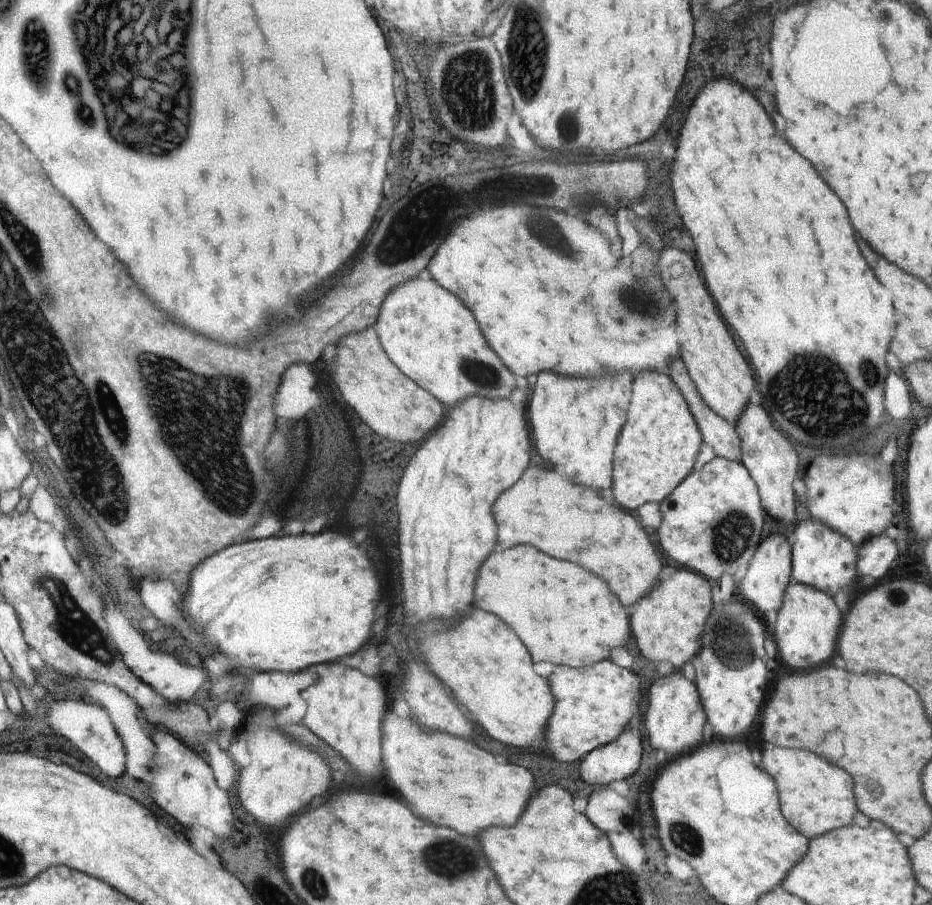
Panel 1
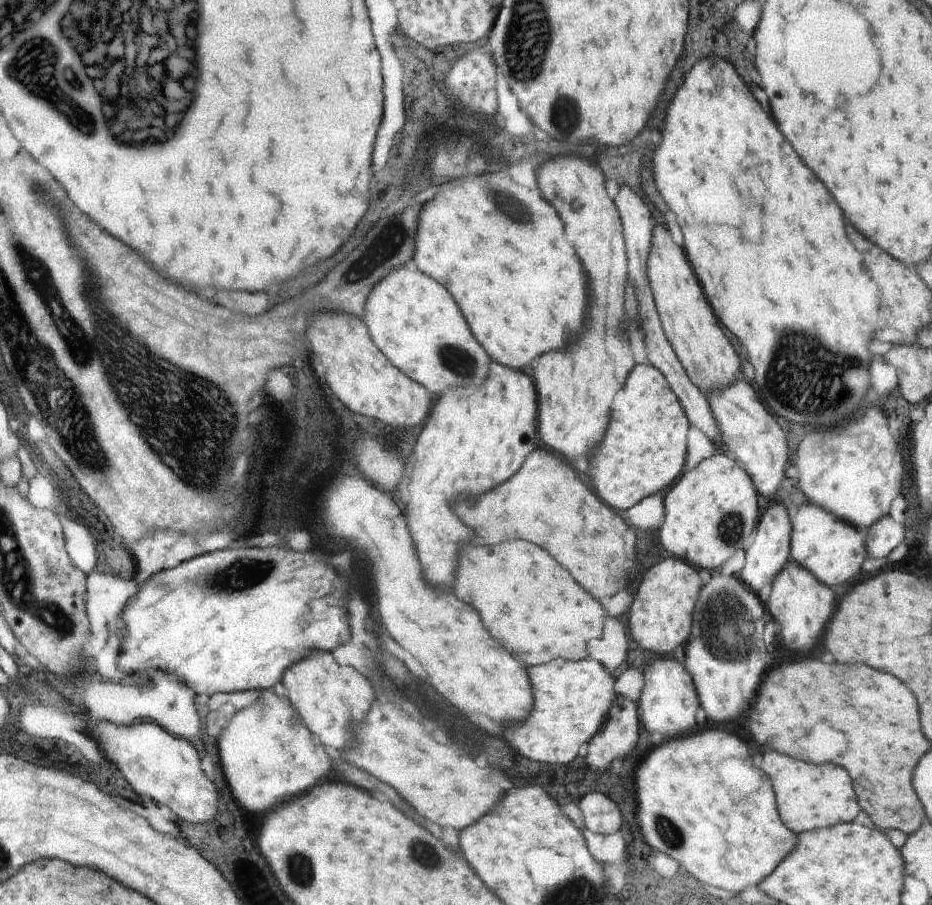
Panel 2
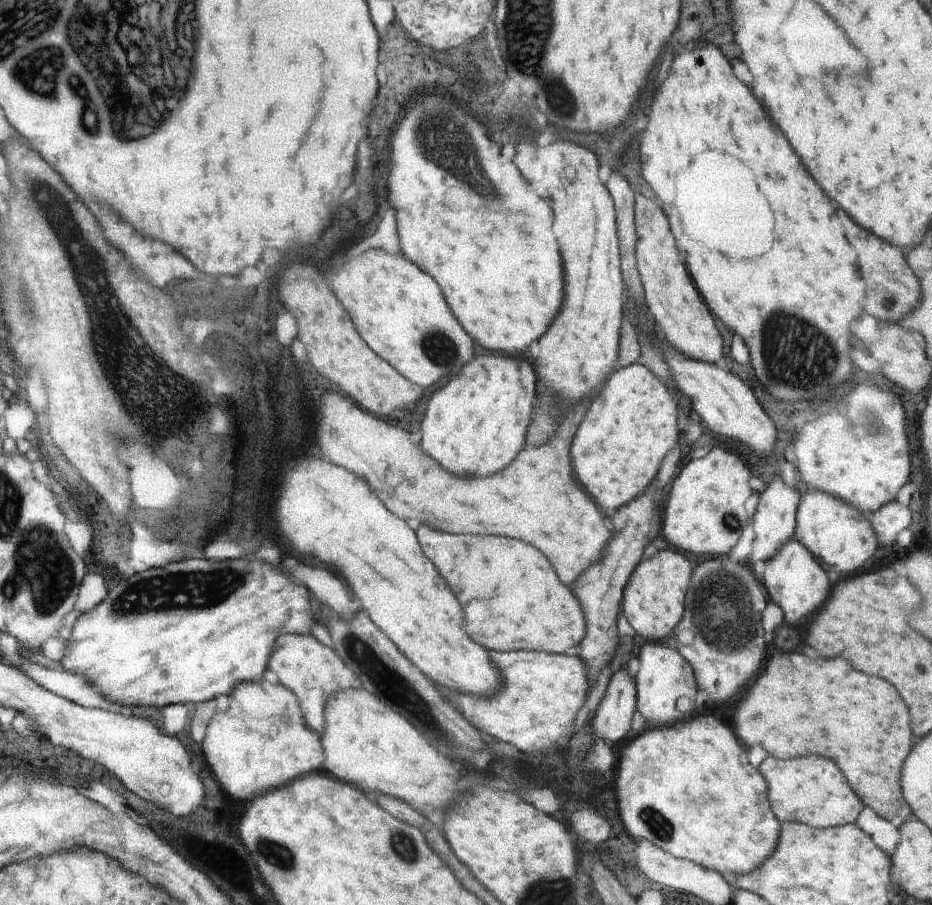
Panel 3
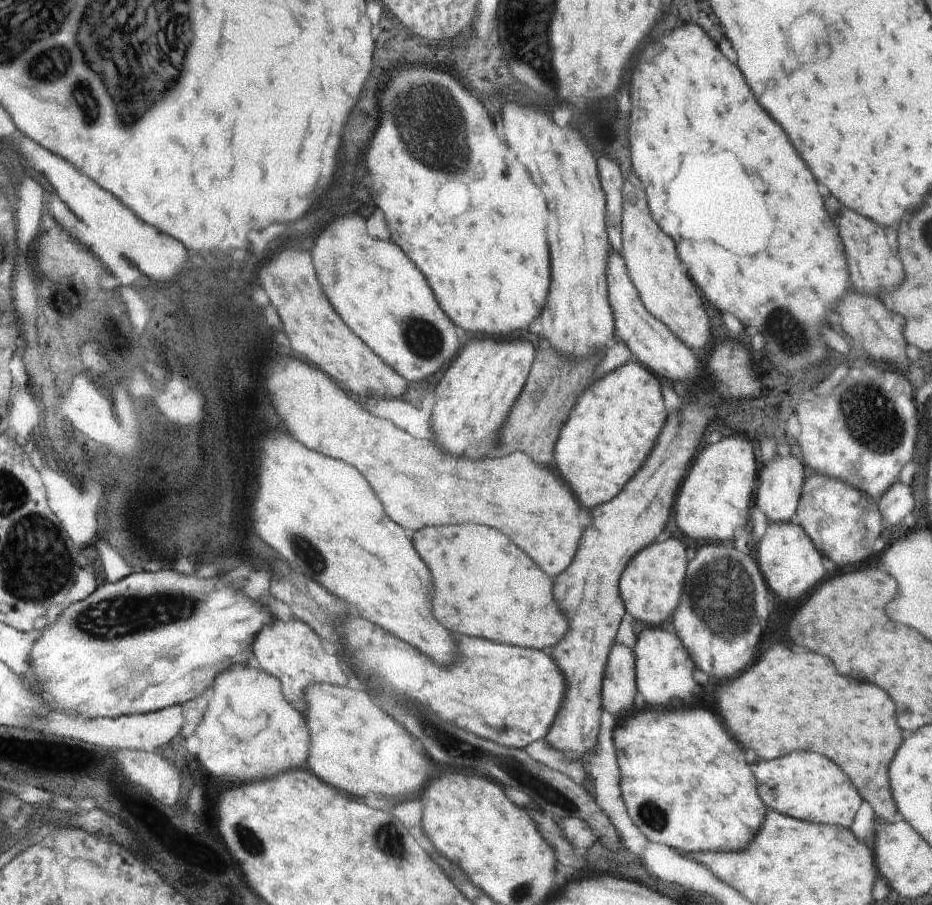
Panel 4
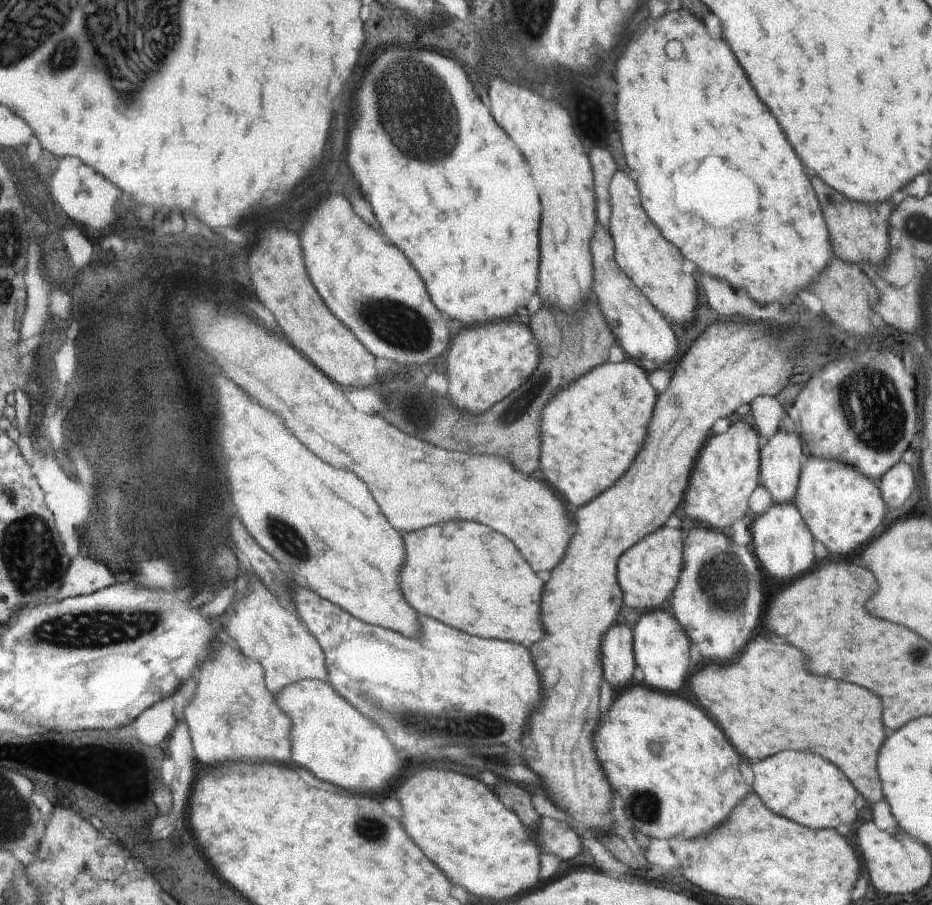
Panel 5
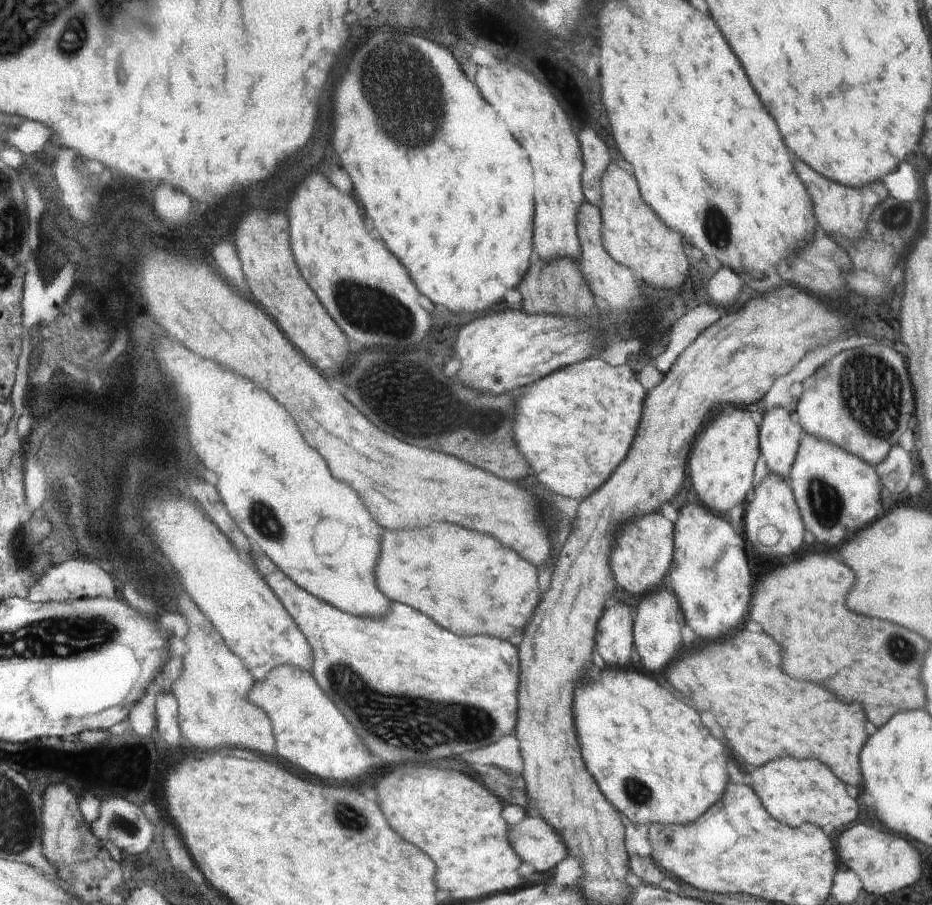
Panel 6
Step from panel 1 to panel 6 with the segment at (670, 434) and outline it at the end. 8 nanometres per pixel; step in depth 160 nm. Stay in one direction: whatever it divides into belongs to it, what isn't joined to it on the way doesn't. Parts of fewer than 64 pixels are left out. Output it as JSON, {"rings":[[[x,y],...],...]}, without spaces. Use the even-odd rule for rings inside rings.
{"rings":[[[591,357],[524,388],[524,394],[516,402],[514,442],[528,460],[531,473],[535,473],[548,493],[578,501],[592,495],[608,482],[608,476],[624,460],[638,430],[648,392],[639,382],[638,374],[627,364],[610,366],[600,357]]]}

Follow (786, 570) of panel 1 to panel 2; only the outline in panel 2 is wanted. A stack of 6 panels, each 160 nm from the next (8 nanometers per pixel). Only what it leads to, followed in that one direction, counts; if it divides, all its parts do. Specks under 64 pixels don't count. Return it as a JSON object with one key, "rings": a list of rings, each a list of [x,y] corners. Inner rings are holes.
{"rings":[[[782,500],[768,504],[763,517],[760,517],[760,530],[757,530],[756,544],[745,552],[745,567],[738,574],[740,578],[744,579],[744,582],[752,587],[752,590],[757,590],[757,592],[764,584],[771,586],[774,584],[778,574],[784,570],[782,564],[791,555],[790,532],[792,532],[793,526],[790,526],[790,518],[788,518],[788,512],[784,505],[786,504]]]}

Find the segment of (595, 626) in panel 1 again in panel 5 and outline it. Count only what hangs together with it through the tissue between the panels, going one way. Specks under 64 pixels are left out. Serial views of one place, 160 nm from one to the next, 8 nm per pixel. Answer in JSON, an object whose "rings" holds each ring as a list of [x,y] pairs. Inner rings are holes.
{"rings":[[[462,520],[444,524],[444,538],[442,538],[442,523],[428,526],[428,530],[416,530],[412,534],[404,534],[404,538],[408,538],[408,556],[406,556],[408,562],[402,568],[400,586],[406,602],[418,614],[435,618],[448,626],[485,639],[520,643],[528,650],[544,638],[546,630],[540,616],[540,600],[543,600],[542,590],[546,590],[546,587],[508,538],[504,538],[498,532],[492,532],[486,525]],[[436,574],[446,574],[442,586],[438,586],[440,578]]]}

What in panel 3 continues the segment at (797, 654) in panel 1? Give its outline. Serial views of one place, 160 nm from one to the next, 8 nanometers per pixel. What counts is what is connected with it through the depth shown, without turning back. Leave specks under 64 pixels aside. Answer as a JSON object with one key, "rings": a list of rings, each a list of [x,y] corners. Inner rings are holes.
{"rings":[[[798,539],[788,541],[779,552],[766,561],[762,567],[763,581],[771,591],[772,601],[777,602],[783,610],[784,622],[790,626],[798,626],[804,620],[808,620],[828,598],[830,592],[830,580],[818,560],[808,547],[805,547]]]}

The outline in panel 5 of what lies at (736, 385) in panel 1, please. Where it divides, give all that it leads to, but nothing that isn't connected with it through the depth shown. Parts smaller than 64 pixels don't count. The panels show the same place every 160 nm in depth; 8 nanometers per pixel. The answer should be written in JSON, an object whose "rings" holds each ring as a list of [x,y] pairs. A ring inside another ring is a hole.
{"rings":[[[618,172],[610,182],[611,218],[608,226],[615,243],[615,261],[619,268],[632,279],[640,290],[650,299],[666,318],[673,324],[686,324],[696,306],[696,282],[692,276],[682,272],[681,250],[659,230],[642,210],[641,194],[636,182],[628,174]]]}

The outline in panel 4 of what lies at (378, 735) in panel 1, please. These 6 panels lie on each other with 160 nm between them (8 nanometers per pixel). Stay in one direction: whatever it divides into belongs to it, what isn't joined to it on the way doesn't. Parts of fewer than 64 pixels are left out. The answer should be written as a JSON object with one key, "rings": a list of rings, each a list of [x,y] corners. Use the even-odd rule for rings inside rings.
{"rings":[[[300,619],[276,620],[262,628],[252,644],[252,654],[262,671],[275,675],[282,684],[284,696],[298,710],[306,710],[306,688],[316,683],[346,686],[348,676],[341,669],[339,658],[322,646],[318,635]]]}

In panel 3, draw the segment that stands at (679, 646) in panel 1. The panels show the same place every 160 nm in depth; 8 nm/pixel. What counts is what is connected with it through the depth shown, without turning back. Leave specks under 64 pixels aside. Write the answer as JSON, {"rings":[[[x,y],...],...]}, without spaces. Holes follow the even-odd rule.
{"rings":[[[659,550],[644,562],[639,562],[631,580],[628,581],[624,597],[624,616],[642,638],[660,640],[672,632],[684,614],[684,599],[689,587],[692,571],[698,568],[694,560],[674,550]]]}

